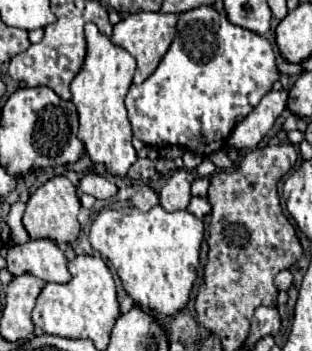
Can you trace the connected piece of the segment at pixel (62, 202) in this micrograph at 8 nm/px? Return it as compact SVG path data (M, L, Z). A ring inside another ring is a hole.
M54 177L50 181L46 181L42 187L38 187L36 193L30 195L22 223L24 223L24 229L28 231L30 239L48 237L48 239L56 241L58 245L68 245L80 233L78 211L80 211L80 199L78 199L76 187L66 177Z

